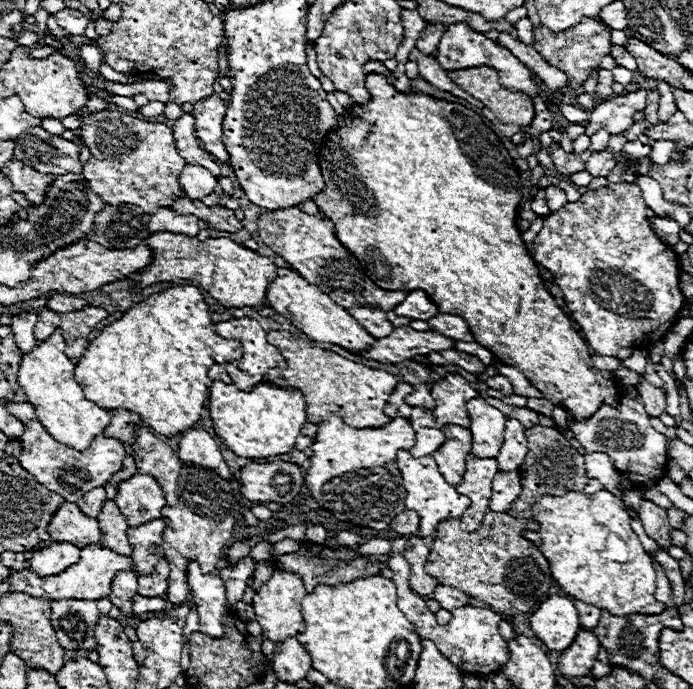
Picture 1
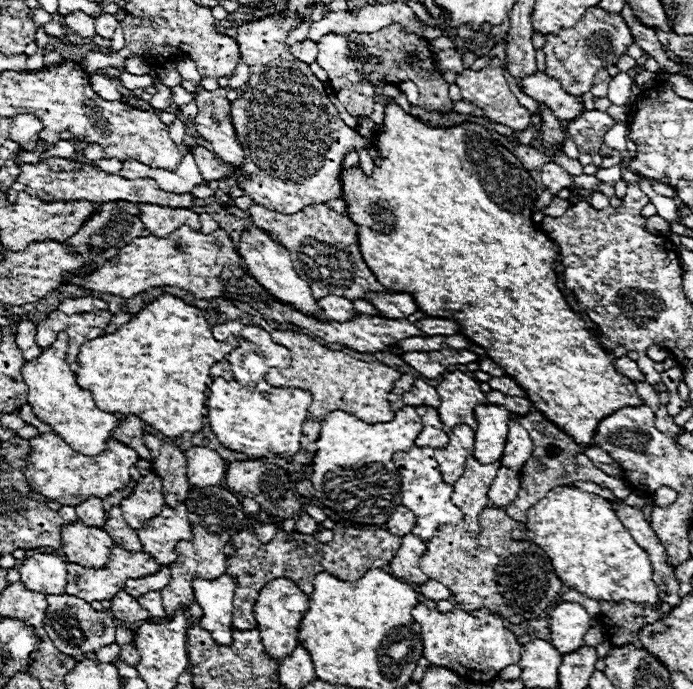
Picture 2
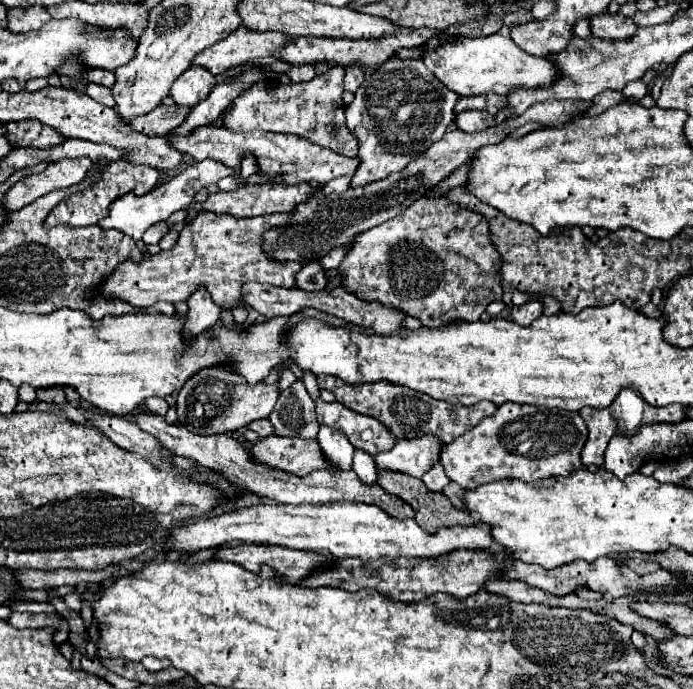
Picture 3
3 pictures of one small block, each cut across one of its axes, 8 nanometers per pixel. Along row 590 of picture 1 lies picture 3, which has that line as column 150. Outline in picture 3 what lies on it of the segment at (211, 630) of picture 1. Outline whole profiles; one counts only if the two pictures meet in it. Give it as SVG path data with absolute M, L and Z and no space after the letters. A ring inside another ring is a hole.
M202 160L202 162L186 168L182 174L178 174L178 176L172 178L170 182L156 186L154 190L150 190L150 192L144 194L144 196L134 196L132 192L126 194L126 196L120 196L118 200L114 200L114 204L110 204L108 216L102 218L102 220L98 222L98 226L104 228L104 230L110 230L110 228L112 228L112 230L120 230L120 232L132 236L134 240L140 240L142 234L144 234L152 224L162 222L162 220L168 220L172 212L186 208L186 206L192 202L192 198L194 198L196 192L200 192L202 188L208 188L210 184L216 184L220 178L226 178L226 176L234 176L234 170L228 168L228 166L224 166L222 162Z

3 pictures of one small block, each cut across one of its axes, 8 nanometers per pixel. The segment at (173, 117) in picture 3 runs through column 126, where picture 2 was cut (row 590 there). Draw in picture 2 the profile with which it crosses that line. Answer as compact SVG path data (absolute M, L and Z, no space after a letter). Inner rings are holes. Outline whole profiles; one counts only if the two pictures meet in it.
M120 590L112 598L112 608L110 610L112 610L114 618L118 618L126 624L134 624L134 622L140 622L140 620L150 620L150 614L144 608L140 608L138 600L124 590Z

